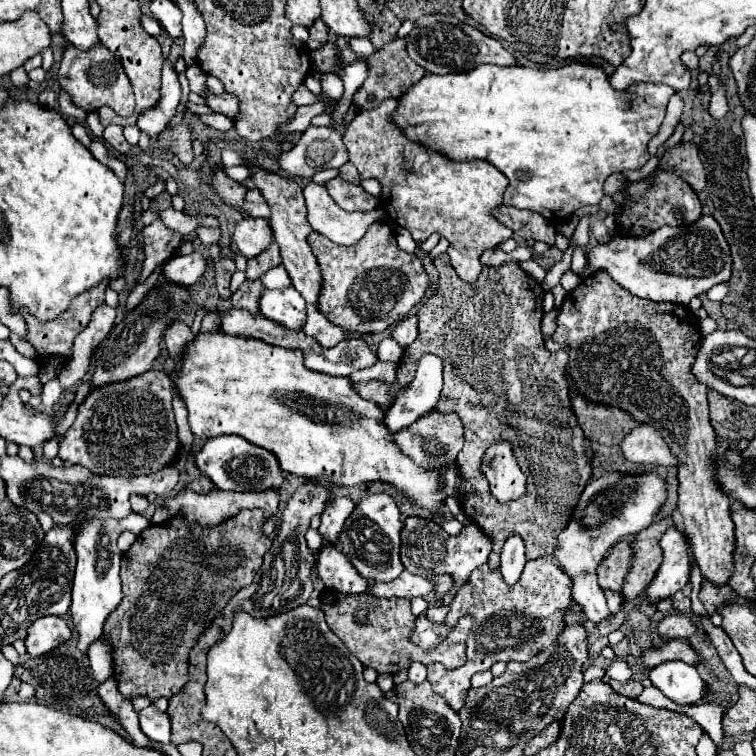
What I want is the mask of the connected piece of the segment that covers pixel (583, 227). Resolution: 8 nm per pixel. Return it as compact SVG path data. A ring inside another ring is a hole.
M589 216L579 218L579 224L577 224L575 232L573 232L571 244L581 244L581 246L587 246L589 244L589 220L591 220Z

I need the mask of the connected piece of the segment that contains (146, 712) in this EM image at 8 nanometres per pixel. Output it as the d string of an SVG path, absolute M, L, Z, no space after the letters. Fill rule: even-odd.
M155 704L147 706L138 713L141 730L155 742L169 742L169 716L159 712Z

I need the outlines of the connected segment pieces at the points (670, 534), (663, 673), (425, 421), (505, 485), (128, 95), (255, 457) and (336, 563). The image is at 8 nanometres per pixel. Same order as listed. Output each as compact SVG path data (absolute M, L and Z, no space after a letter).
M677 526L665 530L659 546L663 550L663 562L657 568L653 582L645 590L649 600L669 598L687 586L691 574L691 560L687 556L689 540Z
M679 660L655 666L649 672L649 680L677 704L697 704L709 694L697 668Z
M429 412L429 414L421 416L417 422L413 422L411 426L399 430L395 434L395 444L399 446L399 450L405 456L409 456L421 468L445 470L445 466L449 466L449 462L451 464L455 462L455 456L459 454L459 450L463 446L463 426L455 414Z
M497 442L487 450L487 462L481 464L483 474L489 480L491 494L499 502L517 500L525 494L525 474L513 458L509 442Z
M97 44L91 50L79 50L75 46L65 46L57 76L59 76L59 84L63 86L63 90L69 92L75 106L87 112L99 110L101 106L111 106L117 114L129 116L135 108L131 82L127 74L123 72L121 62L117 62L117 58L103 44Z
M221 436L207 440L201 450L195 454L195 466L205 474L215 488L219 490L267 490L267 488L281 488L287 480L277 466L277 458L269 454L269 450L259 450L259 446L251 446L237 436Z
M325 546L317 556L317 574L323 584L343 594L369 594L371 584L353 570L349 558L337 552L335 546Z

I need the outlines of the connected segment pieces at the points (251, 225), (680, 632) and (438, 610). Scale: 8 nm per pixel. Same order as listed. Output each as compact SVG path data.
M243 218L237 222L233 232L233 244L247 258L261 254L261 250L269 246L271 238L273 232L269 230L269 222L263 218Z
M673 614L673 616L665 616L659 622L659 634L669 636L669 638L689 638L697 632L695 624L683 616L683 614Z
M435 604L435 606L431 606L431 608L427 610L427 618L429 618L431 622L443 622L445 616L447 616L447 612L449 612L449 606L445 606L445 604Z

